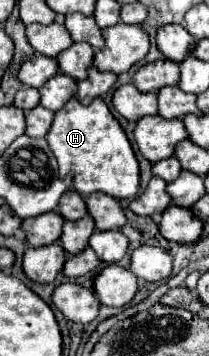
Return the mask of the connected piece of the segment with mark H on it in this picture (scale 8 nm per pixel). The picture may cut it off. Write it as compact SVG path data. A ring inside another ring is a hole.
M75 97L69 99L63 109L55 113L47 143L59 163L59 177L71 175L73 187L81 197L87 197L93 191L103 191L115 199L137 195L139 163L125 131L101 97L93 99L89 105L81 105Z

